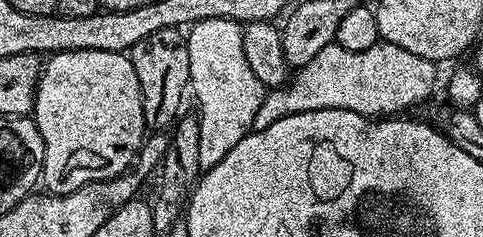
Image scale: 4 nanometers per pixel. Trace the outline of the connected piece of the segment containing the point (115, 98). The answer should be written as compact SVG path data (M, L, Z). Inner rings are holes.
M65 51L53 53L46 58L39 75L39 85L35 88L35 108L33 110L35 126L41 131L43 140L43 171L41 185L48 194L64 194L74 191L93 180L109 180L121 175L133 165L143 148L147 124L143 118L143 96L141 83L137 83L137 71L133 71L133 63L127 53L113 51Z

